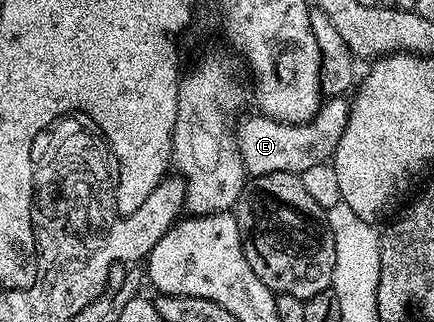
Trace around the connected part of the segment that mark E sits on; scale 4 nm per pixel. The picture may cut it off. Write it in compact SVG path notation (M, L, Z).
M335 96L322 103L320 112L306 124L280 124L269 116L252 114L235 128L235 143L241 152L246 173L250 177L276 172L303 173L311 166L326 163L332 157L339 138L347 126L350 101L345 96Z

